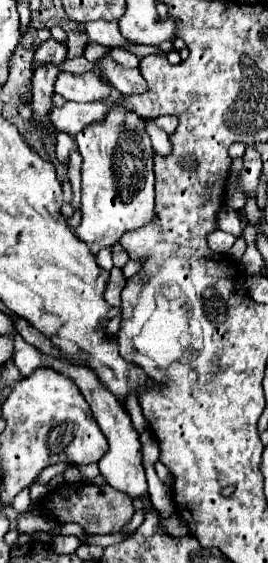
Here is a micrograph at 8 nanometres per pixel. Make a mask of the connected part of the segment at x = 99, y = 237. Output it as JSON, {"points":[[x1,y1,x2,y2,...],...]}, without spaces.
{"points":[[112,106,108,120,104,124,90,124,76,134,78,150,84,158,82,164,82,222,74,234,90,248,96,256,102,248,108,248,120,240,128,230,146,226,154,216,154,168,152,168,152,144,146,134,144,118,134,112,128,112,122,106]]}

